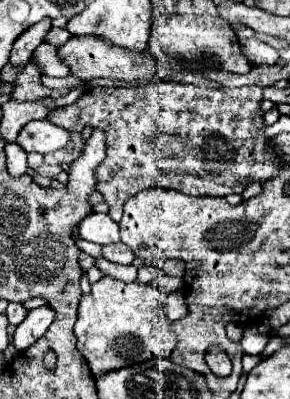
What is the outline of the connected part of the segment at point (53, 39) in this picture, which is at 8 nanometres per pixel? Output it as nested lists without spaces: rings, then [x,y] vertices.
[[[52,27],[50,31],[48,31],[48,35],[44,37],[44,41],[48,41],[48,43],[52,43],[52,45],[64,45],[64,41],[68,41],[72,35],[68,33],[68,29],[56,29],[56,27]]]

